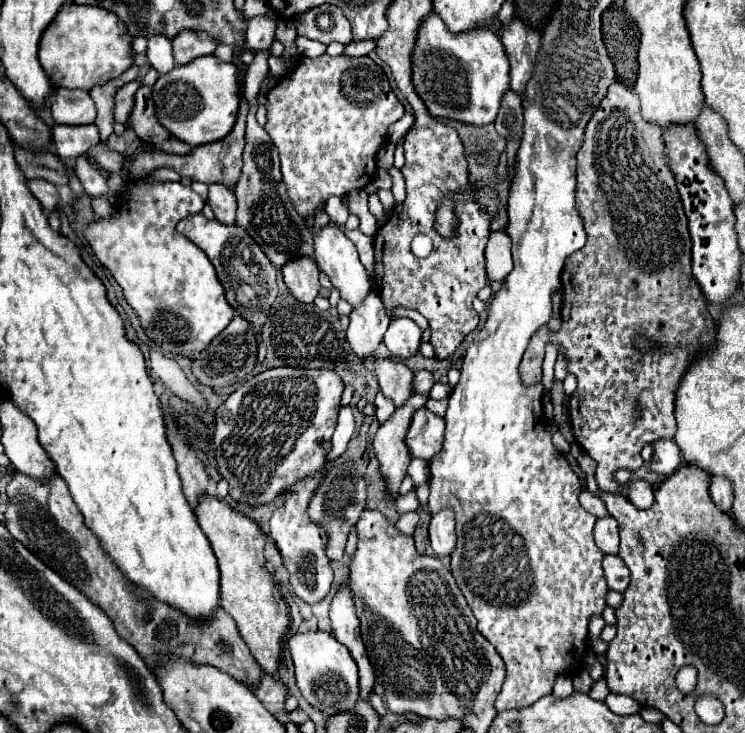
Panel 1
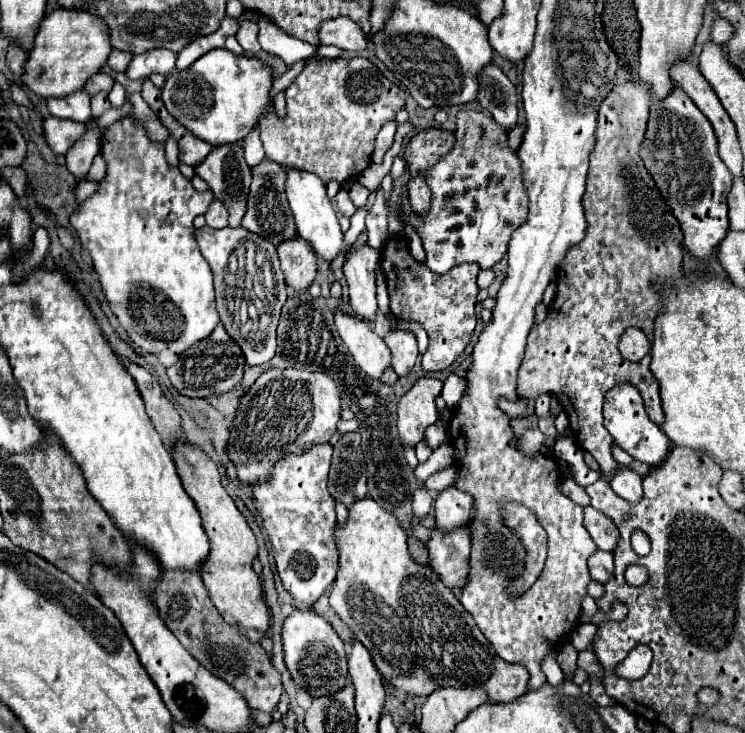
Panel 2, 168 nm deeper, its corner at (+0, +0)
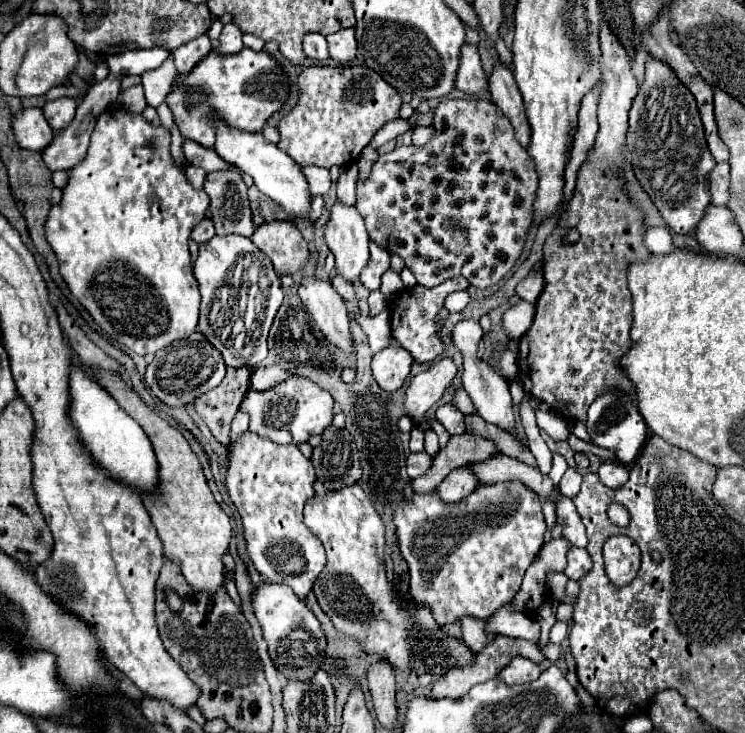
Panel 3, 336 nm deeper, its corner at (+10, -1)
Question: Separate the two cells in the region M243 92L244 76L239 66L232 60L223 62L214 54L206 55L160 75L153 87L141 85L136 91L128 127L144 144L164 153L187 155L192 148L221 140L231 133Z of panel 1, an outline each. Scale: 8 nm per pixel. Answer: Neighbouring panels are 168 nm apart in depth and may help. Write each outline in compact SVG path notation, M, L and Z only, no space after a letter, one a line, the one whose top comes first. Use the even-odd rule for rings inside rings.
M211 54L160 75L152 87L152 99L160 125L194 148L221 140L231 133L243 92L244 76L239 66L232 60L223 62Z
M141 85L136 91L128 127L135 131L144 144L150 144L164 153L187 155L192 151L190 145L177 139L160 125L152 99L152 87Z

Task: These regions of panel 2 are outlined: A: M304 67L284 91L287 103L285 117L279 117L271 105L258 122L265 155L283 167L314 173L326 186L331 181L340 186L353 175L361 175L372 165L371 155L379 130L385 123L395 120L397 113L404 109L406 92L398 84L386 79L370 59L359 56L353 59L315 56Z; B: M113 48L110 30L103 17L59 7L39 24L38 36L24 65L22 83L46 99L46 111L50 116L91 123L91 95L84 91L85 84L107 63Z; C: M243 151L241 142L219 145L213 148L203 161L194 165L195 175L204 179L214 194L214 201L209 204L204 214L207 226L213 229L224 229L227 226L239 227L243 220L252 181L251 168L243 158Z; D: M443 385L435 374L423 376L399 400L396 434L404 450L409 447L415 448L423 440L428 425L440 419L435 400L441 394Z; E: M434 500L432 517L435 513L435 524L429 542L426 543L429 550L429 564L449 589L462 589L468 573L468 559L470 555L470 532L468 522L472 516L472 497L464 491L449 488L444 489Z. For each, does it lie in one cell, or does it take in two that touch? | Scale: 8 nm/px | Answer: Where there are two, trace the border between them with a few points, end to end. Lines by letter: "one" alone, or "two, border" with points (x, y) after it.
A: one
B: two, border (83, 90), (77, 90), (60, 97), (51, 96), (46, 100)
C: two, border (214, 198), (217, 198), (224, 204), (227, 211), (228, 225)
D: one
E: two, border (467, 526), (464, 525), (450, 532), (441, 532), (435, 527), (433, 528)

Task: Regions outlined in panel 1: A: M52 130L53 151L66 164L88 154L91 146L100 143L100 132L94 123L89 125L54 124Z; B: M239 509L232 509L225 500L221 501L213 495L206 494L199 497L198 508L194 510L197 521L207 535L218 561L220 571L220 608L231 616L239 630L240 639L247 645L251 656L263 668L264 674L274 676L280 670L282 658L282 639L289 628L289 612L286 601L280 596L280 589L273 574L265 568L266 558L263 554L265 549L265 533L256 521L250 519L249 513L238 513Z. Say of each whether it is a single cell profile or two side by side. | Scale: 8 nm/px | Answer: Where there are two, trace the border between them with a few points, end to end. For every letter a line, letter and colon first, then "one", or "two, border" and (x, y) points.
A: one
B: one

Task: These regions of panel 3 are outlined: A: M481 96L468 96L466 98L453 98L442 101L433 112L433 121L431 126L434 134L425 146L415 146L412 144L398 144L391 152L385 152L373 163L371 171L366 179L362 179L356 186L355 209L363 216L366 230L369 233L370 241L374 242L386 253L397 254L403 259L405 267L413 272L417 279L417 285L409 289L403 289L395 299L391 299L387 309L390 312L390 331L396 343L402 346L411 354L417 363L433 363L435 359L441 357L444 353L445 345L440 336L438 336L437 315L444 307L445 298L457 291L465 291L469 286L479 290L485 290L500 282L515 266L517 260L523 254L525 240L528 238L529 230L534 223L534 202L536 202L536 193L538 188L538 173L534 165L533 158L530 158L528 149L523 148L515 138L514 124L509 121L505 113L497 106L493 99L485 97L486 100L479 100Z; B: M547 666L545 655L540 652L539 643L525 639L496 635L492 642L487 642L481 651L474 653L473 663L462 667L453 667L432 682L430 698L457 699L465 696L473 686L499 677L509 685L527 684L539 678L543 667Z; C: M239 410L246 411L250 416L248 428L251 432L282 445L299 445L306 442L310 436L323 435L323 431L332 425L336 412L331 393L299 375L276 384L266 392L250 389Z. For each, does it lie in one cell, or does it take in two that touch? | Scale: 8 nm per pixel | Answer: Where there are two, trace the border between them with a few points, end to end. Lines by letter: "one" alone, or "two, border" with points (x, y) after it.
A: two, border (417, 285), (435, 287), (442, 281), (457, 276), (462, 276), (470, 285)
B: two, border (543, 666), (528, 657), (518, 656), (514, 657), (497, 674), (498, 676)
C: one

